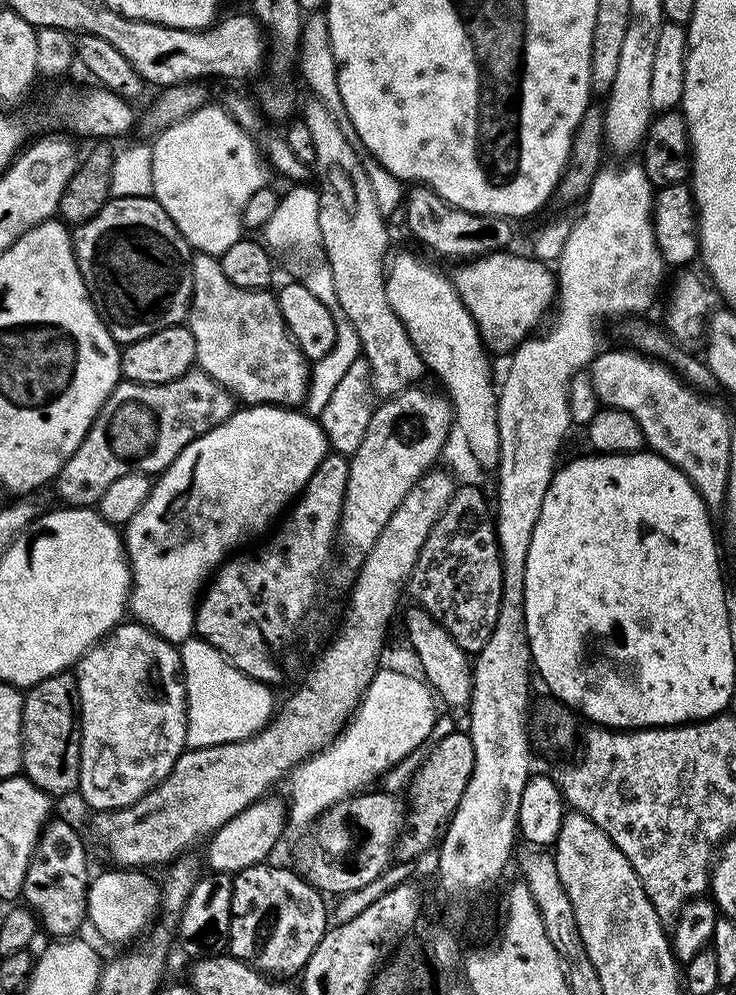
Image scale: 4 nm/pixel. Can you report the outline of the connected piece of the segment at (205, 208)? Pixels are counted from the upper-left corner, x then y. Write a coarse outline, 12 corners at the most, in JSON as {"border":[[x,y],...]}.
{"border":[[208,102],[151,141],[152,196],[219,254],[266,164]]}

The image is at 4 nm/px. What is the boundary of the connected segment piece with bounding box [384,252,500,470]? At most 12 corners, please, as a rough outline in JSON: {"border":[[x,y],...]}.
{"border":[[400,252],[386,298],[482,467],[500,462],[490,356],[447,275]]}

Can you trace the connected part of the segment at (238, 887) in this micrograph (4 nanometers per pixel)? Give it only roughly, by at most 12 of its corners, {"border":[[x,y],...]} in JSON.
{"border":[[299,871],[232,876],[230,952],[273,978],[303,973],[328,931]]}

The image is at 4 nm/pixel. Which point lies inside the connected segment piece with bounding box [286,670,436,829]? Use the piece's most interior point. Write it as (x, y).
(395, 715)

